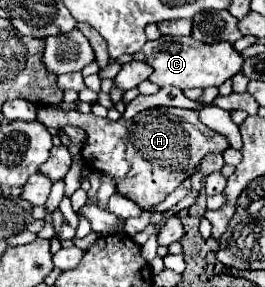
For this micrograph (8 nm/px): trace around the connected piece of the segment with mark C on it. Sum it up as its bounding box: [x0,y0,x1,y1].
[133,35,243,89]

